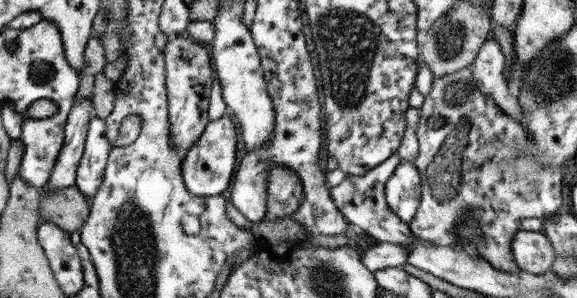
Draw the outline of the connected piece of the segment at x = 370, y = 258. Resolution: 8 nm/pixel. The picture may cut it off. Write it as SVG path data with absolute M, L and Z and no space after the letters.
M376 243L359 248L361 262L371 271L399 268L407 261L410 245Z

